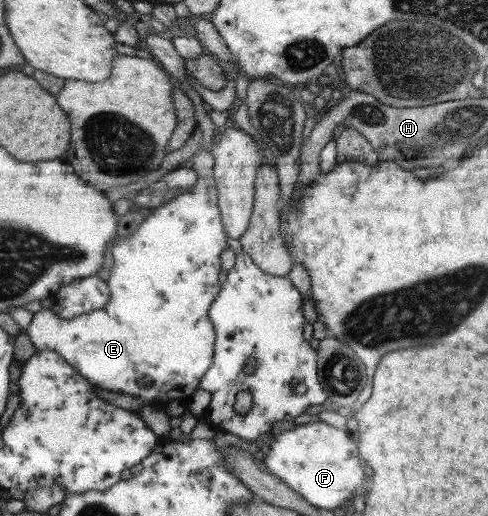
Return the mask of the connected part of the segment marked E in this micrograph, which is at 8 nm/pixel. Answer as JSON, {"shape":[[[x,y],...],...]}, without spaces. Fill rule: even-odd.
{"shape":[[[199,177],[195,186],[189,191],[172,198],[169,202],[162,204],[159,208],[153,208],[151,214],[145,216],[145,220],[139,226],[139,232],[129,236],[127,240],[119,239],[119,242],[111,248],[115,266],[111,269],[111,278],[105,281],[110,288],[110,299],[105,307],[95,311],[89,311],[73,318],[64,319],[55,315],[51,309],[41,308],[35,312],[31,324],[26,328],[26,333],[30,336],[36,349],[51,349],[58,352],[80,375],[84,376],[91,384],[95,384],[103,390],[116,393],[130,394],[140,396],[145,405],[156,406],[165,409],[171,400],[180,400],[182,404],[187,405],[190,396],[199,387],[201,377],[211,366],[214,355],[215,329],[209,320],[208,314],[211,303],[219,294],[219,272],[220,256],[223,249],[229,247],[225,238],[225,231],[222,223],[222,214],[218,207],[218,192],[216,189],[216,180],[214,177]]]}

